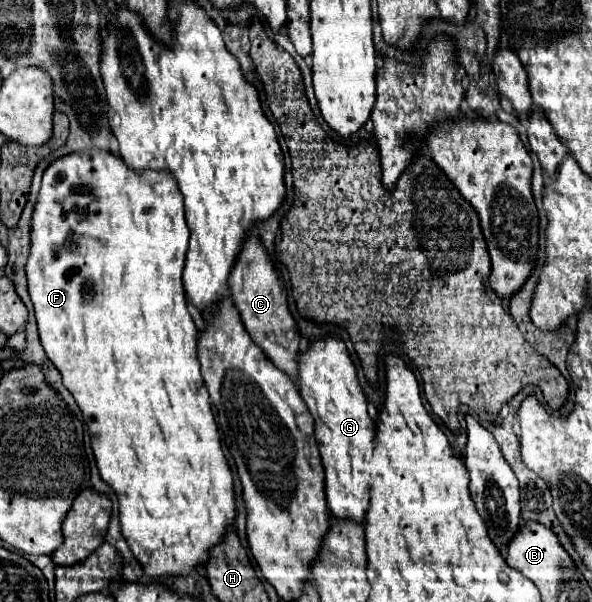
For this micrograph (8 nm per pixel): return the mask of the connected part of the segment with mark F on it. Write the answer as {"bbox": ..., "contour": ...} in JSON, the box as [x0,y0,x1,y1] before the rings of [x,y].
{"bbox":[26,149,236,579],"contour":[[[92,149],[88,153],[72,153],[62,159],[56,159],[44,171],[42,189],[32,217],[32,247],[26,265],[28,291],[36,311],[40,343],[48,359],[62,373],[62,381],[66,389],[74,395],[82,411],[84,423],[90,433],[92,451],[96,457],[100,477],[118,495],[122,535],[128,541],[134,557],[142,565],[144,573],[152,579],[166,575],[186,575],[192,573],[196,567],[204,567],[210,559],[210,551],[224,541],[224,535],[234,527],[234,519],[236,519],[234,479],[230,465],[222,453],[218,425],[214,421],[214,413],[210,407],[210,395],[200,375],[198,335],[196,335],[198,331],[188,313],[184,285],[182,285],[182,269],[186,261],[188,239],[190,239],[190,229],[184,219],[182,193],[176,189],[176,181],[172,181],[172,173],[160,173],[160,171],[138,173],[128,169],[120,157],[98,149]]]}

